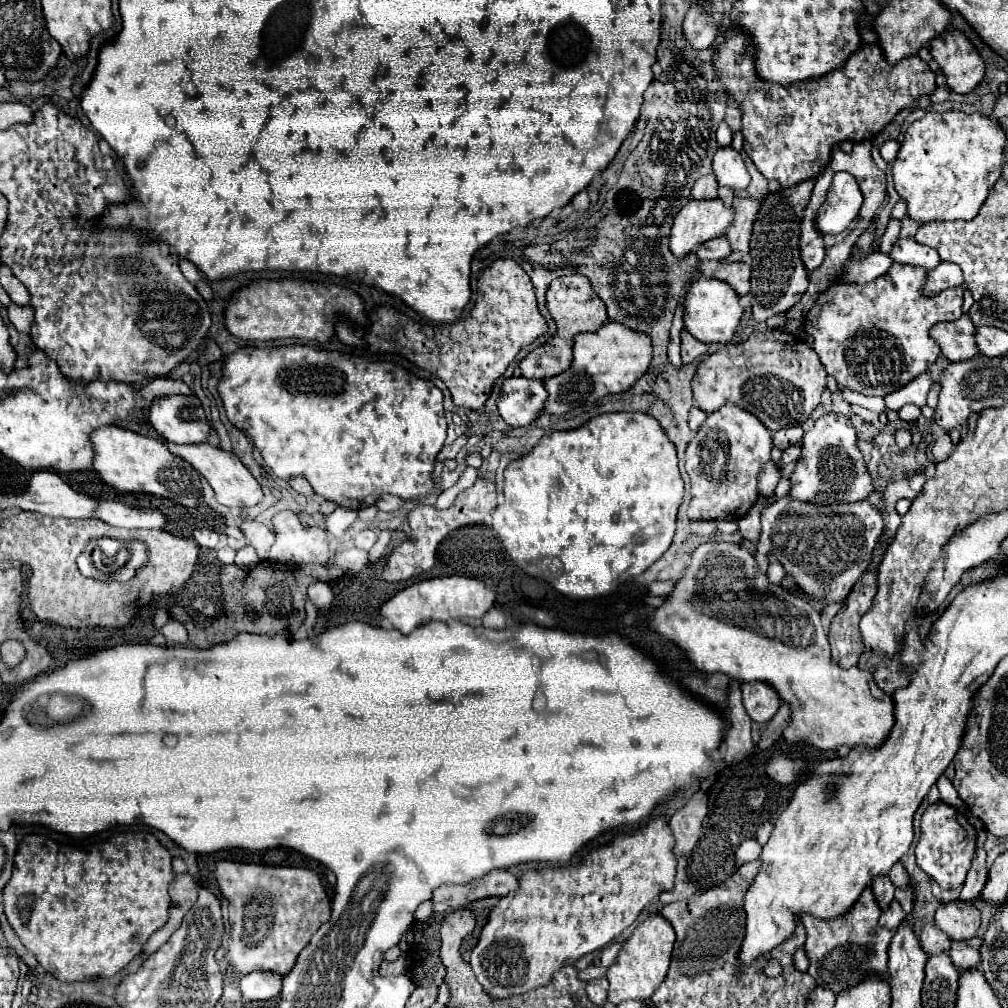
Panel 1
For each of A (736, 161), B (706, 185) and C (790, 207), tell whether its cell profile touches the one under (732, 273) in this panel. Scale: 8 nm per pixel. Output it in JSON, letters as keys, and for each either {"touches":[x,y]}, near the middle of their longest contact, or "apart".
{"A":"apart","B":"apart","C":{"touches":[750,275]}}

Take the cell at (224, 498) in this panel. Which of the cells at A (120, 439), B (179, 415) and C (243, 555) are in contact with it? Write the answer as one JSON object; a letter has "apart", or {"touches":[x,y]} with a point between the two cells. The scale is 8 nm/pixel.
{"A":{"touches":[181,458]},"B":{"touches":[184,443]},"C":"apart"}

